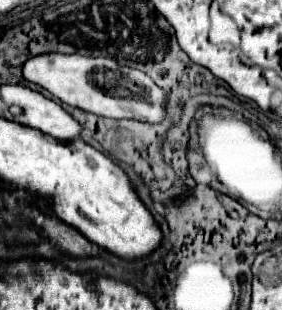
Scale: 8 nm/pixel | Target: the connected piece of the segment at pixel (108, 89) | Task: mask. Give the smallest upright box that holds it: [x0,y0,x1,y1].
[23,52,165,122]

